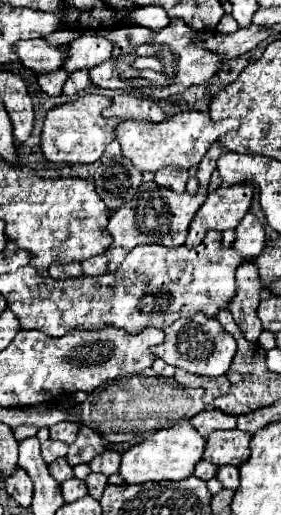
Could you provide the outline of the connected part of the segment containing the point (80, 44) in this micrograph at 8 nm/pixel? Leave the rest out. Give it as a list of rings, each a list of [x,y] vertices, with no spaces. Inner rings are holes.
[[[86,32],[74,40],[74,44],[68,44],[68,58],[64,62],[66,72],[74,70],[90,70],[106,60],[110,60],[110,42],[104,36],[96,36],[94,32]]]

